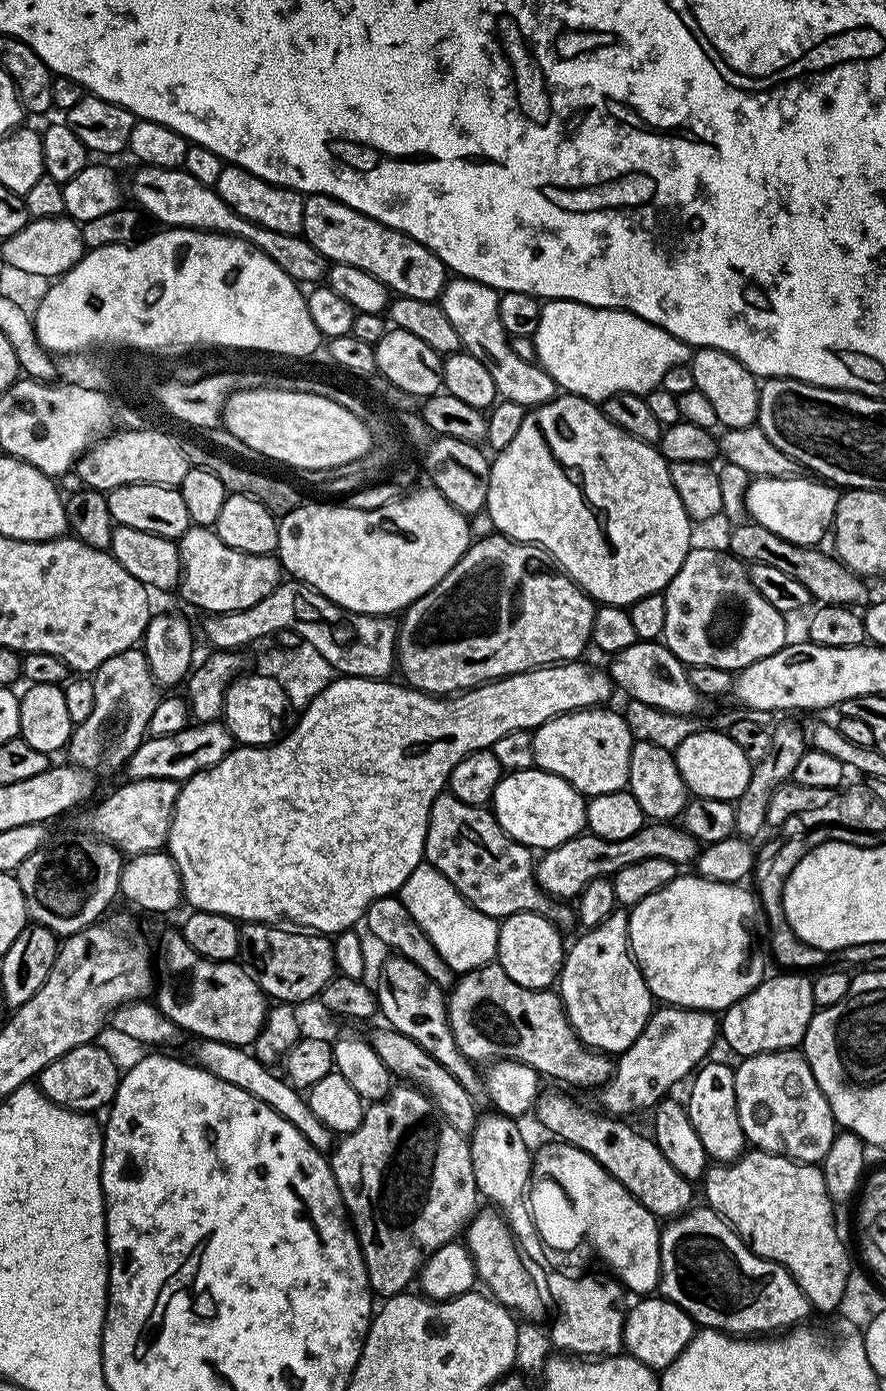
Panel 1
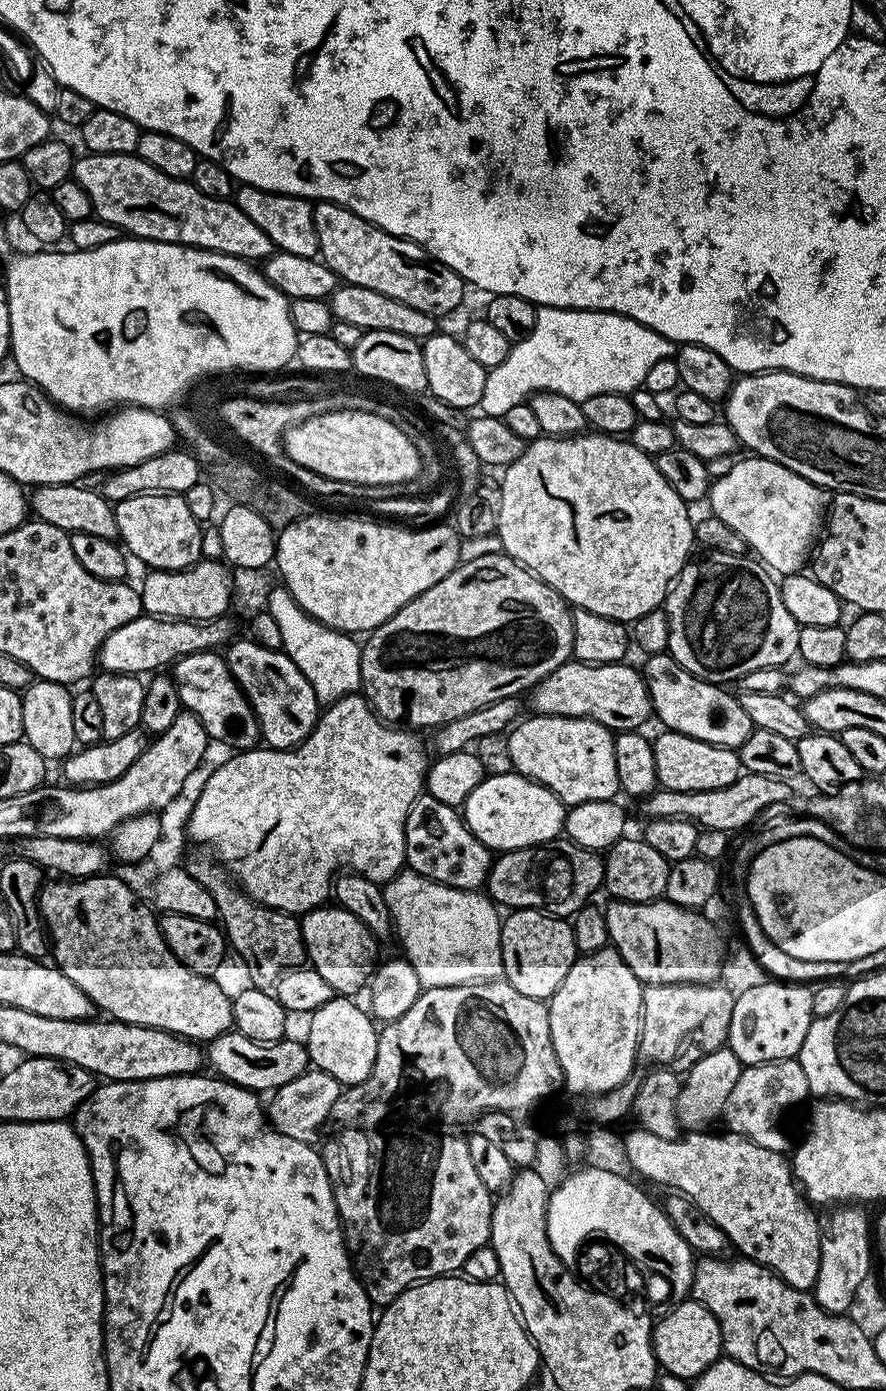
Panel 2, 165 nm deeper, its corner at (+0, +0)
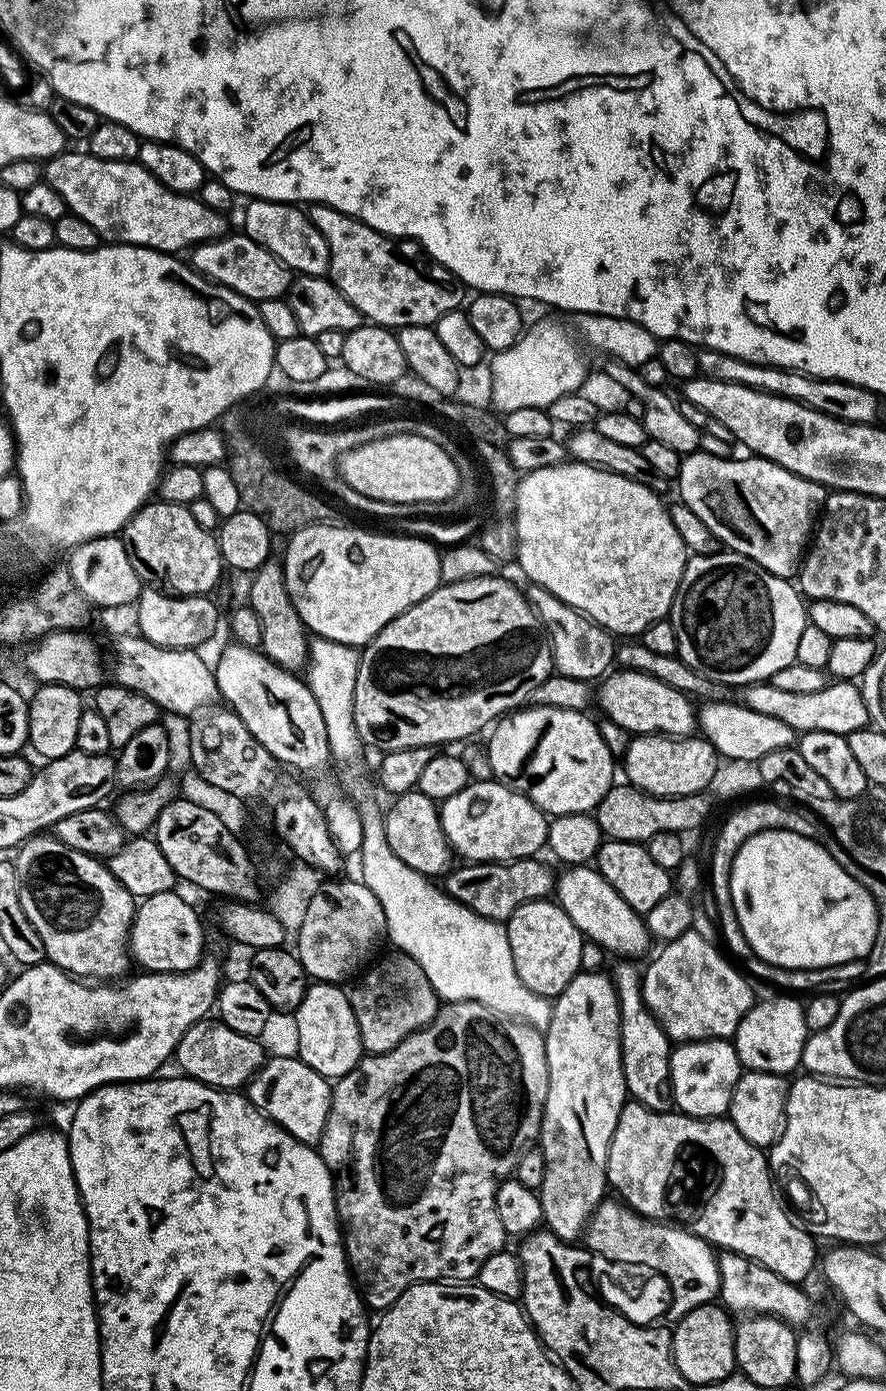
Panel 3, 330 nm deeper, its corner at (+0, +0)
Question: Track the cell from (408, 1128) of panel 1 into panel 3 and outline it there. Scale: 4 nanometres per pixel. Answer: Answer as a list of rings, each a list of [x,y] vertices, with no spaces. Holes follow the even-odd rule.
[[[454,1000],[445,1003],[440,1011],[436,1013],[436,1017],[432,1019],[427,1026],[418,1029],[414,1034],[410,1034],[397,1048],[389,1052],[377,1052],[375,1054],[365,1055],[363,1059],[361,1059],[357,1071],[347,1072],[346,1075],[339,1077],[339,1079],[335,1081],[332,1090],[330,1114],[324,1127],[324,1133],[320,1136],[318,1151],[323,1160],[328,1163],[329,1169],[334,1177],[336,1215],[342,1225],[344,1251],[348,1257],[349,1269],[354,1277],[355,1283],[358,1285],[358,1291],[369,1309],[377,1308],[377,1310],[383,1310],[390,1307],[406,1289],[415,1284],[475,1281],[478,1270],[482,1270],[482,1262],[486,1262],[486,1258],[490,1258],[490,1254],[498,1254],[499,1252],[505,1251],[506,1244],[504,1244],[504,1240],[506,1241],[506,1233],[502,1226],[502,1218],[498,1218],[496,1192],[500,1188],[501,1183],[515,1173],[516,1164],[519,1162],[520,1156],[523,1155],[525,1149],[529,1147],[530,1142],[535,1141],[537,1137],[539,1137],[540,1124],[544,1120],[544,1103],[546,1102],[546,1094],[548,1093],[548,1063],[546,1062],[546,1046],[544,1045],[544,1037],[541,1029],[531,1028],[528,1024],[519,1024],[518,1021],[511,1020],[508,1016],[511,1015],[494,1008],[488,1008],[479,1000]]]

